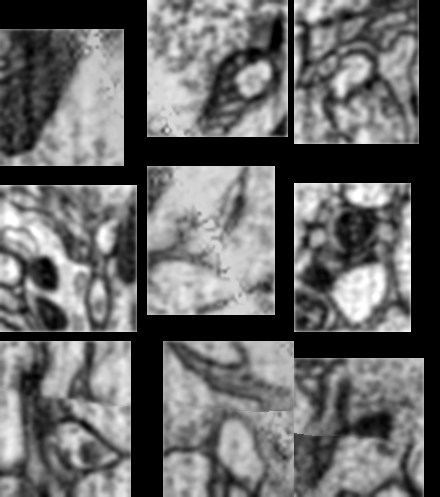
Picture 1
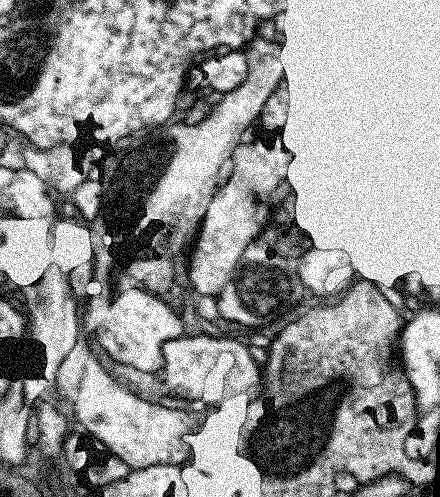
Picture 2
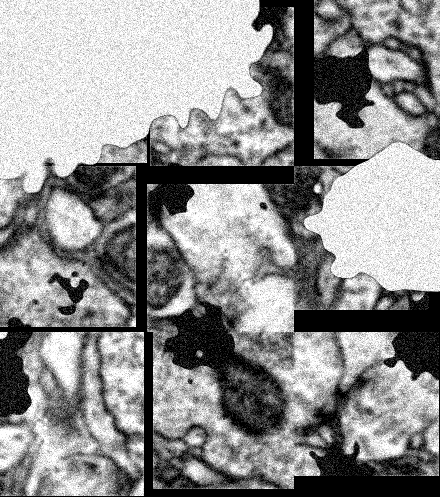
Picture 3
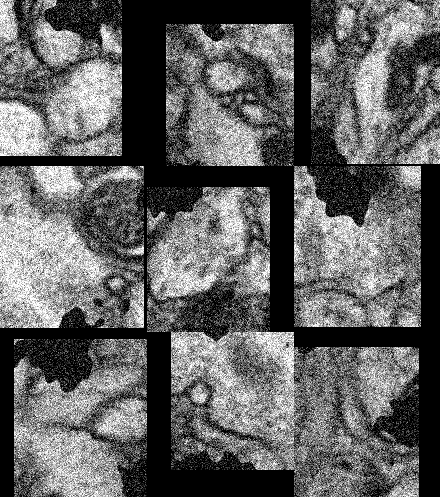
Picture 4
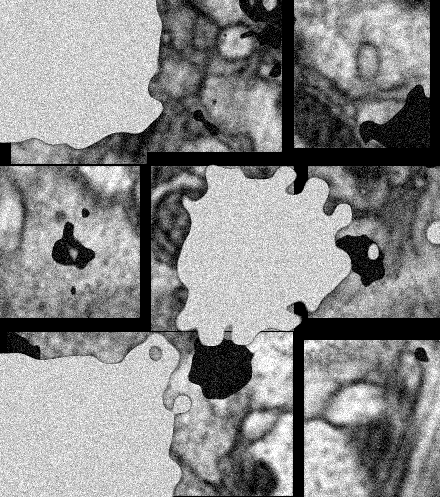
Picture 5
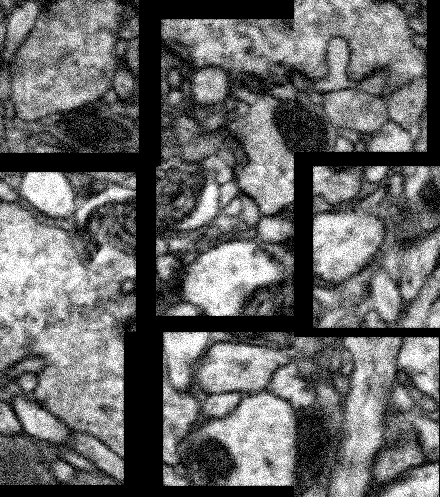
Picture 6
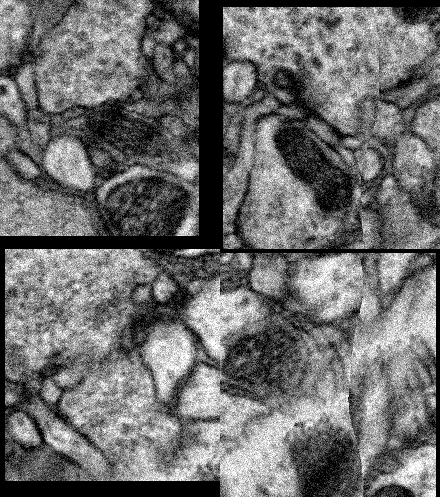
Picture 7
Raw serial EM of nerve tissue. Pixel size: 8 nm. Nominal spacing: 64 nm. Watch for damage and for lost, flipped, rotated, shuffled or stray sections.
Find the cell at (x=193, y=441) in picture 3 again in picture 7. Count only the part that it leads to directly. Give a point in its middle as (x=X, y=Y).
(x=51, y=392)

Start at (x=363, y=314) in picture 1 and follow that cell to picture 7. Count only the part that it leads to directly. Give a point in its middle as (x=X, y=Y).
(x=65, y=158)

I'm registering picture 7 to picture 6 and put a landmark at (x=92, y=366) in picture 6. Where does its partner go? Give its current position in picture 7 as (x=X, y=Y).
(x=116, y=385)

